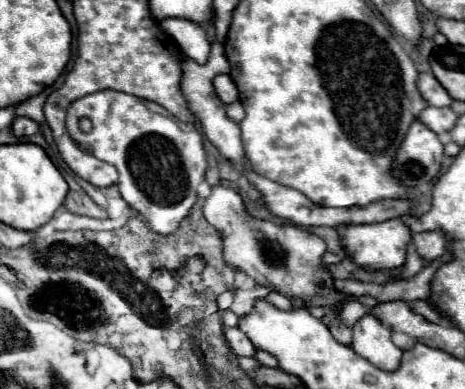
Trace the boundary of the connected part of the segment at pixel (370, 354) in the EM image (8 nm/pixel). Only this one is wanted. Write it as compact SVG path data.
M364 315L354 325L352 349L378 369L396 371L400 367L402 349L392 343L390 329L384 327L374 315Z

